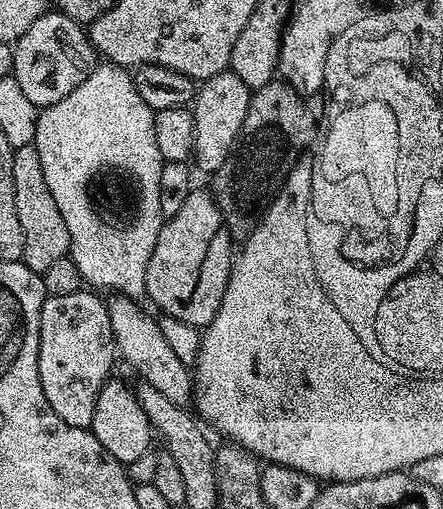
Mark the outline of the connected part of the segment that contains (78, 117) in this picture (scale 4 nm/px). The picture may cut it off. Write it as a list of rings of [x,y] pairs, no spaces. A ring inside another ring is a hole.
[[[108,61],[94,66],[93,72],[78,87],[71,89],[71,93],[67,93],[67,97],[63,97],[63,101],[55,101],[55,105],[44,108],[38,114],[32,146],[39,149],[39,161],[43,161],[43,177],[51,189],[51,197],[55,197],[55,205],[59,205],[59,213],[63,213],[63,222],[67,224],[67,233],[69,234],[68,258],[75,261],[82,280],[90,288],[106,287],[109,293],[125,295],[134,301],[140,300],[145,295],[147,261],[151,261],[151,249],[155,249],[155,241],[159,237],[159,229],[163,222],[163,216],[159,209],[159,173],[163,160],[159,153],[159,145],[155,142],[155,113],[147,105],[147,101],[143,101],[143,97],[139,97],[139,89],[135,89],[132,74],[126,68],[116,66]]]

